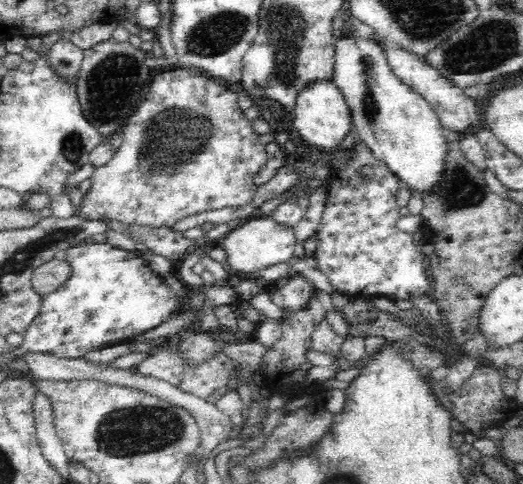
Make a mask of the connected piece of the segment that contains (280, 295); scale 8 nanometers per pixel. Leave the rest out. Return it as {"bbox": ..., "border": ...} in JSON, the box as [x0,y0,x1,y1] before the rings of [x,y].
{"bbox":[270,275,316,317],"border":[[[290,275],[284,283],[270,289],[272,301],[276,305],[280,305],[282,309],[290,309],[294,313],[294,317],[298,315],[298,311],[308,309],[310,299],[314,297],[314,293],[316,293],[314,283],[310,283],[302,275]]]}

